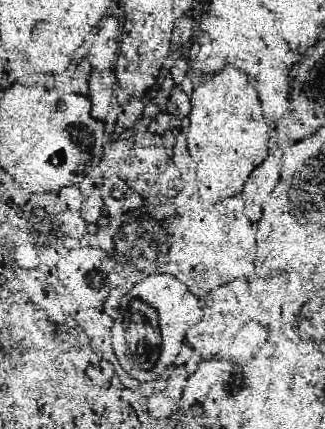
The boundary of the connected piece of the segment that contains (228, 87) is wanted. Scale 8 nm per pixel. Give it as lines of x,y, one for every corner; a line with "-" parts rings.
223,66
217,74
205,78
191,94
191,112
189,112
191,124
187,128
187,146
189,152
197,164
197,180
199,180
199,196
205,206
211,206
213,202
231,196
235,192
241,192
245,180
249,178
251,170
269,154
267,144
271,136
271,128
263,116
259,94
255,90
255,84
237,70
235,66

